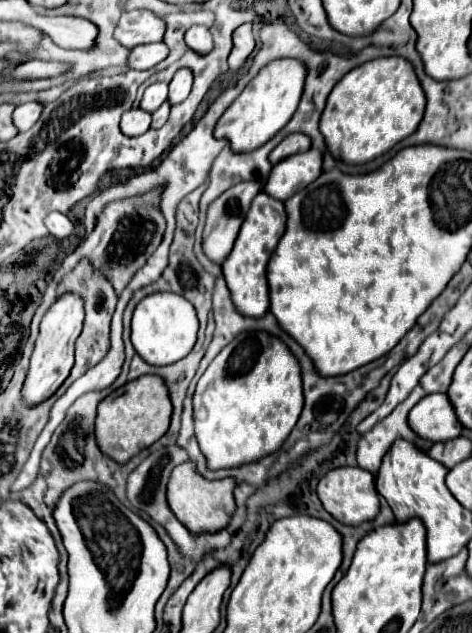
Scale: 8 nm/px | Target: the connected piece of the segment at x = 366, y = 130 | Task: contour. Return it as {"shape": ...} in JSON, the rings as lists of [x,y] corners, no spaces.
{"shape":[[[379,57],[349,71],[331,91],[321,133],[335,159],[367,163],[409,137],[425,113],[425,93],[413,65],[403,57]]]}

